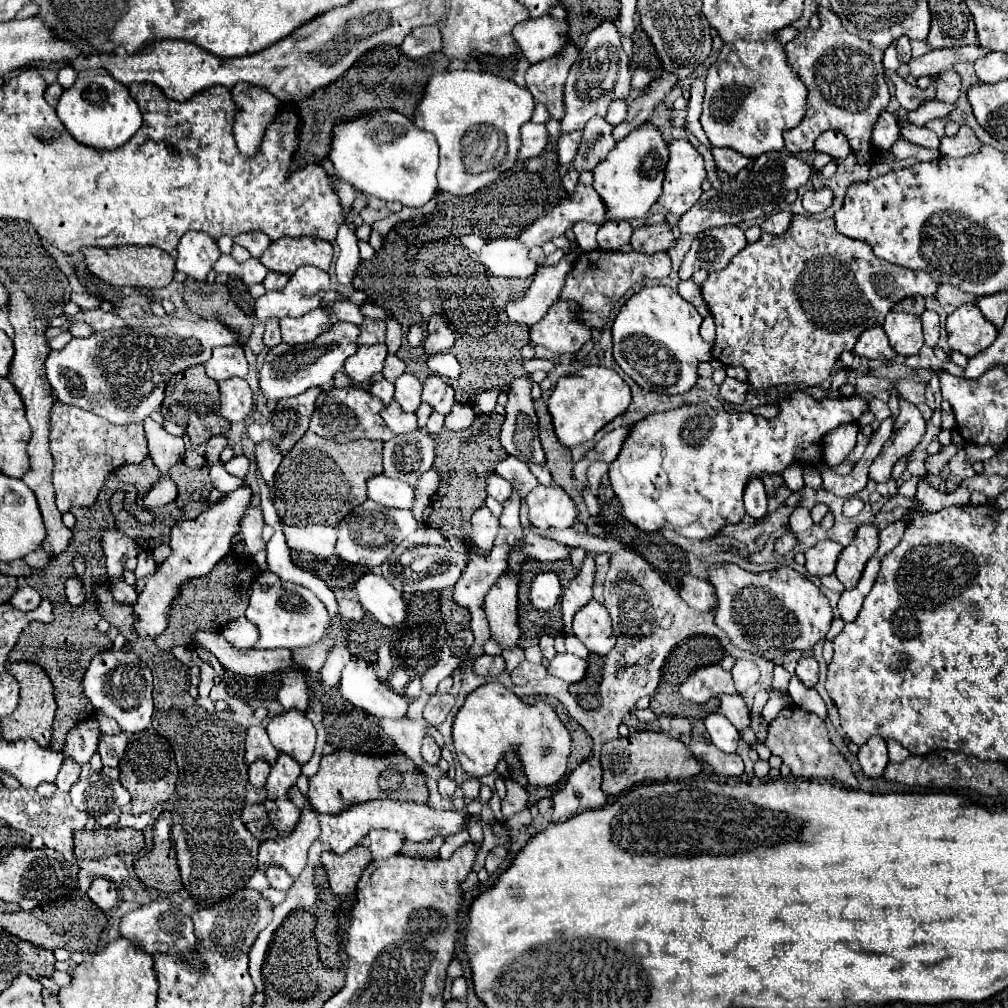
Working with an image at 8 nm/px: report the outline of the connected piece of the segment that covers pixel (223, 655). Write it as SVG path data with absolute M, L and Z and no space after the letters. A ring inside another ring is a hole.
M196 632L196 636L192 636L192 646L212 652L226 670L232 670L242 676L262 676L284 670L294 664L294 654L290 650L280 648L240 652L232 644L228 644L218 632Z

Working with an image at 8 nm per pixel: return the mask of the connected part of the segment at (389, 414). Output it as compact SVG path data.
M392 400L392 402L384 408L382 418L384 418L386 426L388 426L394 434L402 434L402 432L410 432L410 430L418 428L418 424L416 424L416 414L414 414L414 412L404 412L396 400Z

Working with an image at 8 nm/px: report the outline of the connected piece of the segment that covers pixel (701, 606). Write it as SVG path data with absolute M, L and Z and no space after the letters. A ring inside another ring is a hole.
M684 574L680 578L680 586L678 586L678 596L682 596L682 600L698 610L698 612L708 612L714 604L716 604L716 596L712 592L714 588L710 584L706 584L700 578L694 578L690 574Z

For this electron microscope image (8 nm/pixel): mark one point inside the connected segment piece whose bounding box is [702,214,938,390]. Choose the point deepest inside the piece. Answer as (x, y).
(786, 307)

